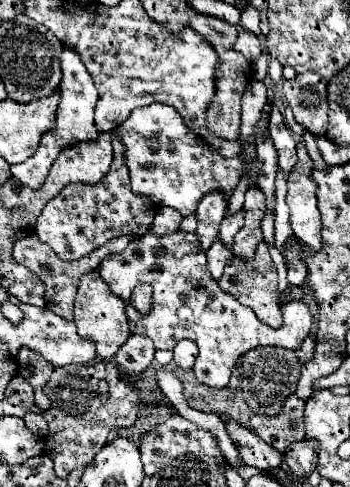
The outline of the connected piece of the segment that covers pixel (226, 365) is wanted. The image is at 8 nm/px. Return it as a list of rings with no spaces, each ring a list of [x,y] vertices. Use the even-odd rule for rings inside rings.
[[[146,233],[144,237],[132,239],[122,253],[108,255],[100,263],[98,271],[110,291],[128,303],[126,313],[132,333],[150,337],[156,349],[172,349],[180,339],[190,339],[198,345],[200,353],[192,371],[196,379],[210,389],[224,389],[228,385],[230,371],[242,353],[260,345],[298,349],[312,327],[312,315],[301,301],[281,305],[283,324],[279,329],[264,325],[252,309],[240,305],[236,297],[222,291],[218,281],[210,277],[206,255],[200,251],[200,243],[194,233]],[[140,283],[148,283],[154,289],[152,309],[148,315],[138,313],[130,303],[134,287]]]

